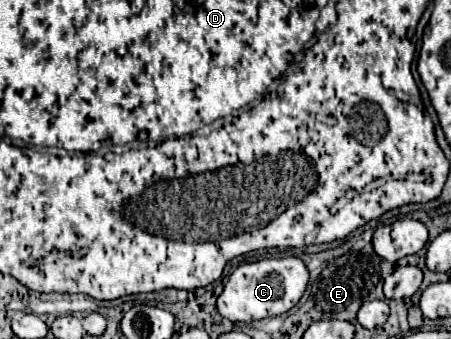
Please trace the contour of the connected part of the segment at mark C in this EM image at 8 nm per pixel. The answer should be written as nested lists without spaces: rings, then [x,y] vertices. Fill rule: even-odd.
[[[300,257],[262,259],[258,263],[244,263],[234,269],[222,295],[218,297],[218,311],[234,323],[250,323],[254,319],[278,317],[290,311],[306,291],[310,271]]]

